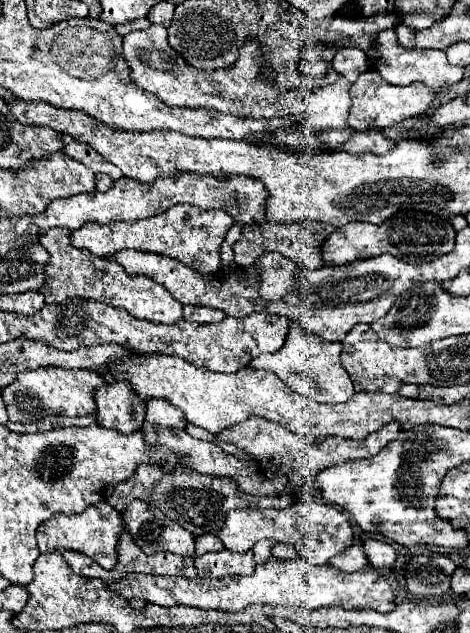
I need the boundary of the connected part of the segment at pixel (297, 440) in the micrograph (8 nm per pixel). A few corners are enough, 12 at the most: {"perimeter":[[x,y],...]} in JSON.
{"perimeter":[[252,415],[218,441],[280,469],[294,487],[320,469],[368,459],[396,439],[400,423],[364,439],[312,441]]}

